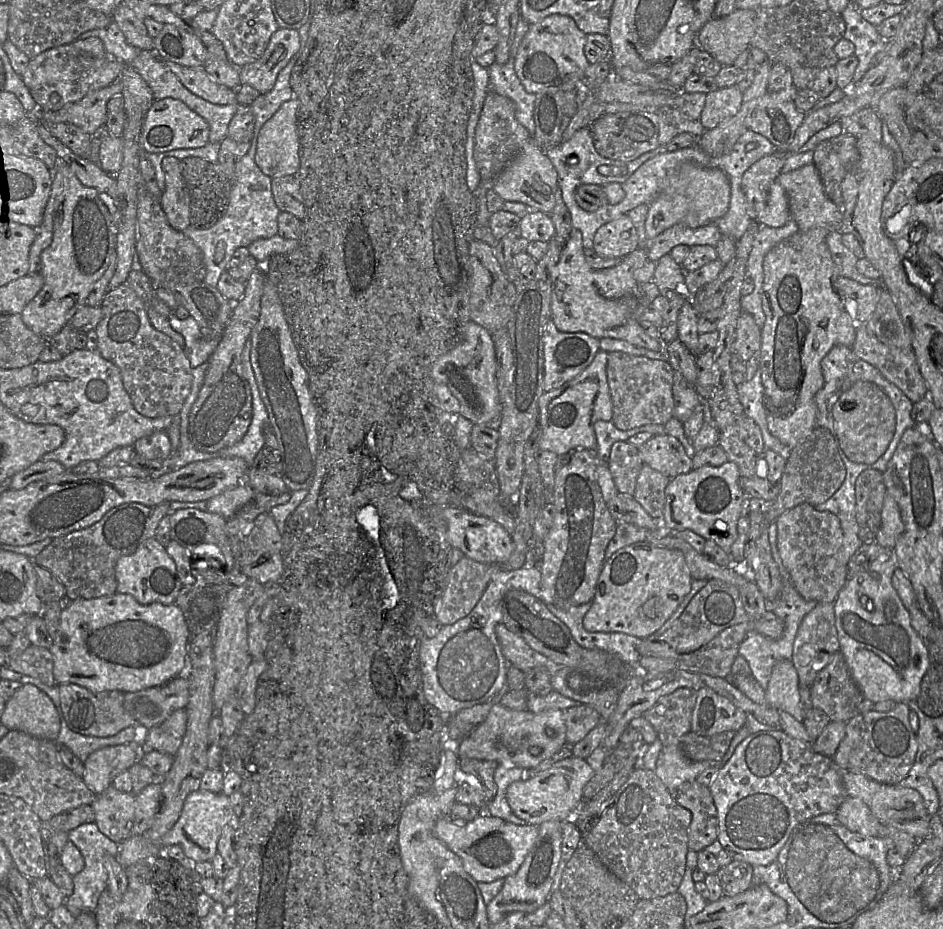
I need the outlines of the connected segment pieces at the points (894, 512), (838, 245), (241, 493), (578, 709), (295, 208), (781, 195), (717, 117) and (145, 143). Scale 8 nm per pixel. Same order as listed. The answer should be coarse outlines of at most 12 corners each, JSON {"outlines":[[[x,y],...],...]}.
{"outlines":[[[886,491],[875,541],[894,549],[904,532],[899,506]],[[832,229],[827,246],[837,266],[837,276],[882,287],[881,280],[858,271],[860,258],[843,244],[840,230]],[[243,482],[207,500],[206,511],[227,520],[254,493]],[[579,704],[563,711],[566,743],[582,740],[602,718]],[[296,175],[273,178],[280,211],[303,220],[306,209]],[[778,179],[770,186],[756,222],[782,227],[792,218],[790,199]],[[735,85],[708,93],[701,114],[706,130],[736,115],[743,92]],[[155,100],[142,150],[201,148],[210,126],[184,102]]]}

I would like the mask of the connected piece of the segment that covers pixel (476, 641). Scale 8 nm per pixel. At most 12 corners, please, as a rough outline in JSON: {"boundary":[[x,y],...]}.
{"boundary":[[489,565],[471,612],[422,640],[444,716],[525,688],[495,634],[512,589],[547,603],[540,567]]}

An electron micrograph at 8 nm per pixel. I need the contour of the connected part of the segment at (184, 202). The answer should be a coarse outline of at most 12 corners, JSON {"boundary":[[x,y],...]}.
{"boundary":[[181,160],[162,161],[159,202],[172,228],[190,226],[190,195]]}

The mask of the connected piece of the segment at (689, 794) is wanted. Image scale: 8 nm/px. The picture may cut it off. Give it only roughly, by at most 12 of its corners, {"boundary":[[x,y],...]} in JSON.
{"boundary":[[696,780],[669,789],[691,813],[688,848],[705,850],[718,836],[709,787]]}

